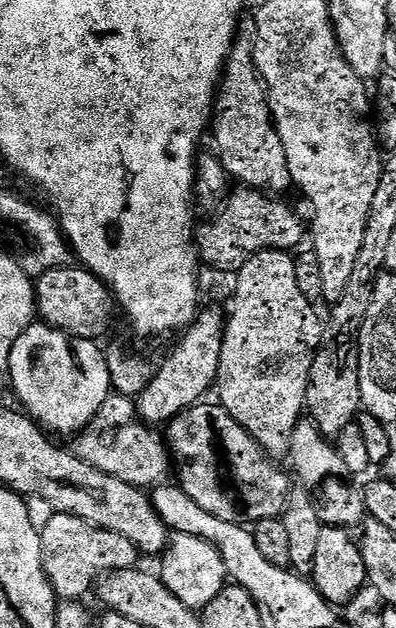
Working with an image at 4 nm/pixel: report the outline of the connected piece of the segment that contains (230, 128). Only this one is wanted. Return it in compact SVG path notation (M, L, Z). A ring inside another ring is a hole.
M241 19L238 25L238 35L232 45L232 52L224 64L224 74L220 77L220 87L216 89L216 102L210 121L210 136L216 139L214 152L220 158L222 166L233 181L239 182L245 188L254 188L265 194L284 194L293 183L287 166L286 152L282 140L272 120L271 108L268 105L268 91L263 81L257 75L254 60L253 44L254 24L251 19Z

